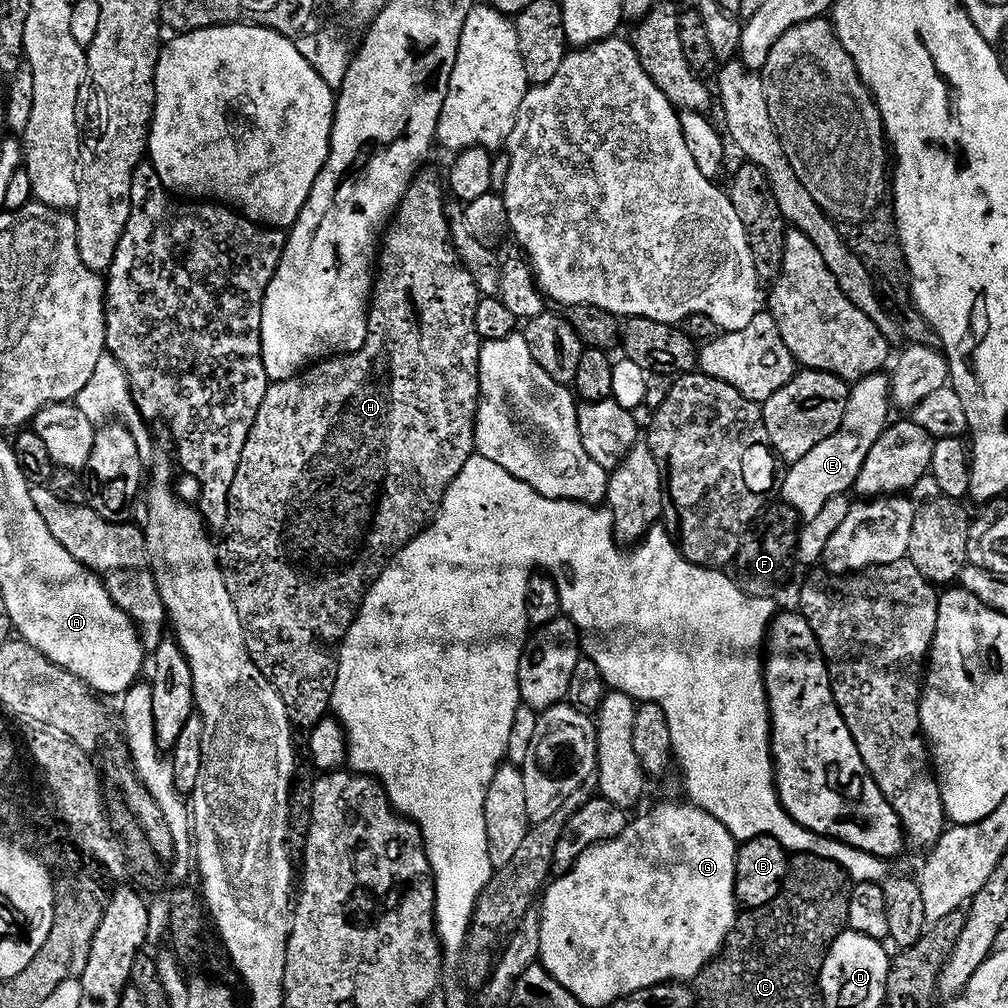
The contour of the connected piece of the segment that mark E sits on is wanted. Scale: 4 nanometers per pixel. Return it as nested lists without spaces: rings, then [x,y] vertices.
[[[884,374],[867,376],[851,385],[846,402],[846,418],[842,426],[826,442],[818,442],[806,458],[794,462],[783,473],[783,503],[796,513],[801,521],[815,518],[826,507],[830,498],[845,495],[855,485],[858,474],[866,462],[866,454],[878,438],[882,438],[885,428],[889,427],[888,411],[893,411],[892,386],[889,377]]]

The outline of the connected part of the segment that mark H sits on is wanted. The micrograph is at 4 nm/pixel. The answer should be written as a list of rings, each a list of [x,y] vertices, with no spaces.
[[[421,170],[417,172],[412,184],[406,190],[406,194],[402,198],[399,208],[396,210],[395,216],[392,217],[391,227],[387,229],[386,235],[382,240],[382,247],[378,252],[378,275],[374,280],[374,299],[370,304],[368,314],[368,340],[362,346],[362,350],[353,352],[351,356],[341,356],[331,360],[323,361],[319,364],[312,365],[311,368],[300,373],[299,376],[292,380],[283,380],[281,384],[272,384],[269,387],[266,398],[262,402],[262,406],[258,410],[258,418],[254,422],[254,426],[250,430],[250,434],[246,438],[246,446],[242,450],[241,464],[238,466],[237,477],[234,478],[233,488],[229,494],[229,520],[226,529],[226,537],[224,540],[224,548],[219,549],[220,568],[224,572],[226,578],[226,590],[230,590],[230,598],[234,602],[234,606],[238,610],[238,618],[244,627],[244,641],[248,647],[248,652],[252,656],[253,662],[258,666],[258,670],[262,670],[262,674],[274,686],[274,690],[278,690],[278,694],[282,698],[282,702],[288,711],[288,717],[292,720],[293,725],[297,729],[305,728],[311,730],[317,724],[326,719],[332,707],[332,695],[334,694],[334,686],[336,685],[336,672],[340,668],[338,659],[340,654],[340,645],[344,643],[344,639],[348,636],[350,626],[356,620],[356,613],[364,604],[364,599],[369,590],[374,586],[374,582],[384,573],[386,566],[390,561],[398,555],[399,552],[407,546],[411,540],[417,540],[419,536],[432,526],[432,521],[436,515],[440,513],[440,507],[444,501],[444,495],[449,486],[454,482],[454,478],[462,470],[462,466],[466,466],[468,459],[476,452],[476,411],[480,409],[480,346],[481,338],[476,332],[474,313],[478,310],[478,302],[482,298],[479,290],[476,289],[474,278],[470,276],[463,265],[460,263],[459,254],[452,241],[451,226],[448,224],[448,216],[446,210],[446,184],[436,172],[428,172],[429,170]]]

